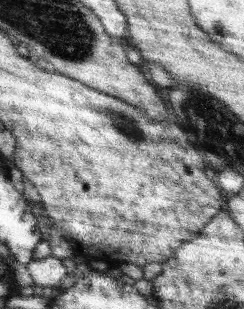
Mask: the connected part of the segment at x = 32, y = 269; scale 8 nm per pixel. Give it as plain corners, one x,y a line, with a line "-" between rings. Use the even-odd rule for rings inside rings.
50,255
46,258
33,259
27,268
36,285
58,288
62,284
62,279
70,273
72,265

